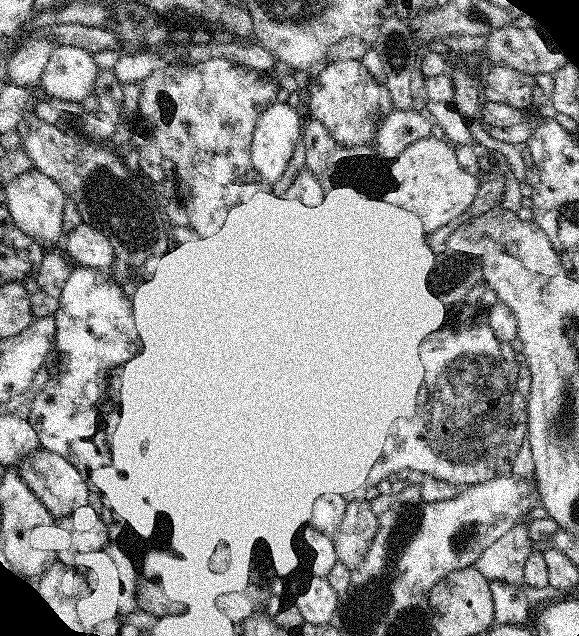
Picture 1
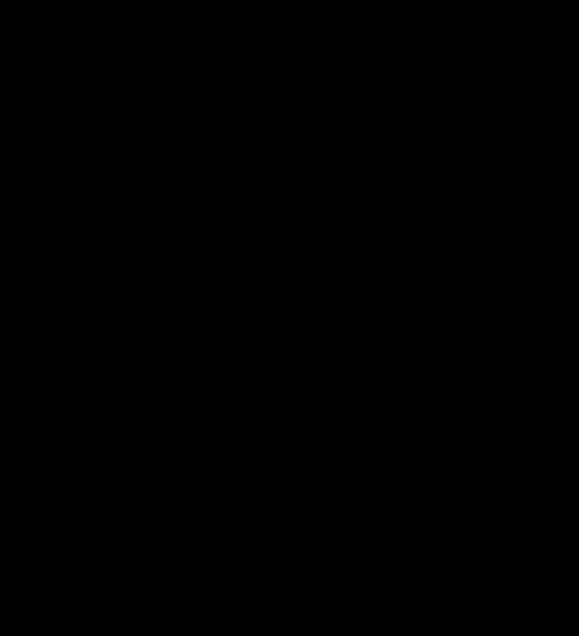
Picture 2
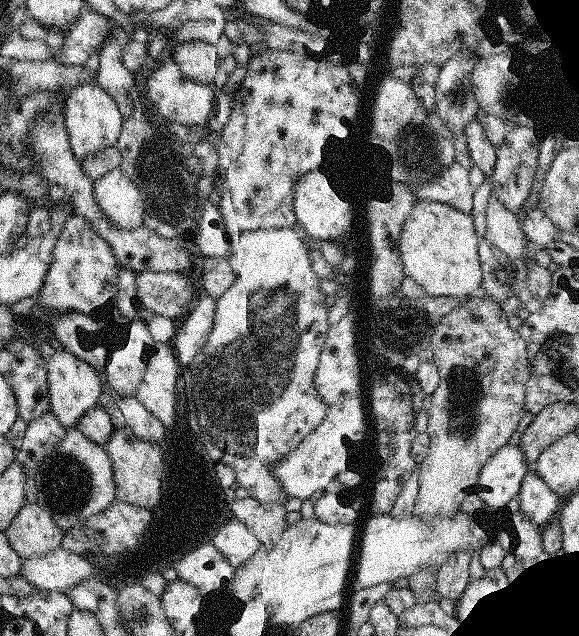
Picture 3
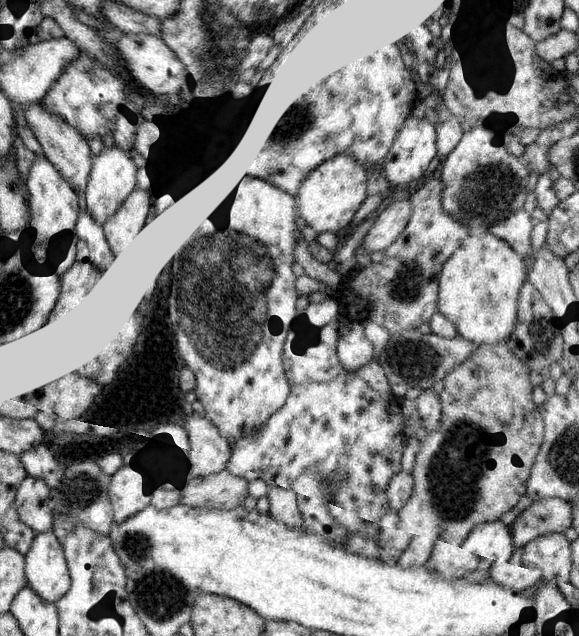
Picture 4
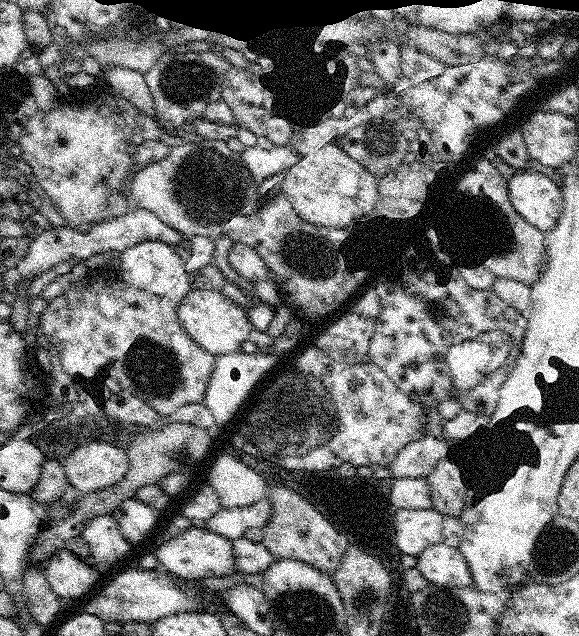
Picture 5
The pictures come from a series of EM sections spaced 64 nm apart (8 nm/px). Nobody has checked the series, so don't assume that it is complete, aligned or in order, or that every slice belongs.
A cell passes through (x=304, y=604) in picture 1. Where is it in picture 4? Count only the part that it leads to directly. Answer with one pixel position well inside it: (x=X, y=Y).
(x=130, y=490)

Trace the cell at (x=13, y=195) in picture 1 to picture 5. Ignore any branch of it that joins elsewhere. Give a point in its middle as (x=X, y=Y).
(x=14, y=464)

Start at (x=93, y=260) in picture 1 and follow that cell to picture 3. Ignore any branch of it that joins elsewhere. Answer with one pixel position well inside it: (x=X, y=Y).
(x=115, y=194)

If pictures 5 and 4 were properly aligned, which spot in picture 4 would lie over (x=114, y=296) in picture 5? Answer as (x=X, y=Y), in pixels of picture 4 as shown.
(x=389, y=108)

